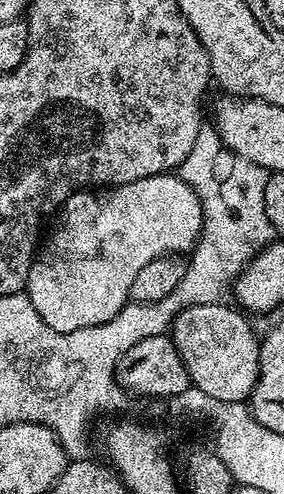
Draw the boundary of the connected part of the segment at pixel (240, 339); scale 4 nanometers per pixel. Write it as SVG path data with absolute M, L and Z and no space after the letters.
M227 303L199 304L183 308L176 313L172 321L170 335L182 362L186 366L188 376L192 379L192 387L210 394L223 402L247 401L251 397L254 386L260 377L260 342L261 337L256 336L252 324L247 315L239 307L227 308Z

